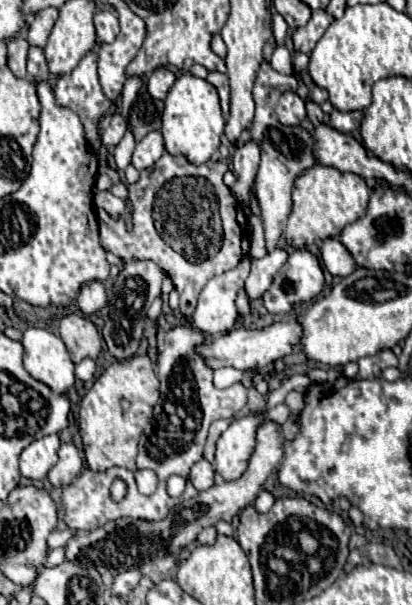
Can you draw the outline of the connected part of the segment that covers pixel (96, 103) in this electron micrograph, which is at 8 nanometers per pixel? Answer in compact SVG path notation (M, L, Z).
M92 50L70 74L62 74L54 86L56 102L80 116L88 142L96 140L96 122L112 108L112 102L100 90L96 68L98 52Z

